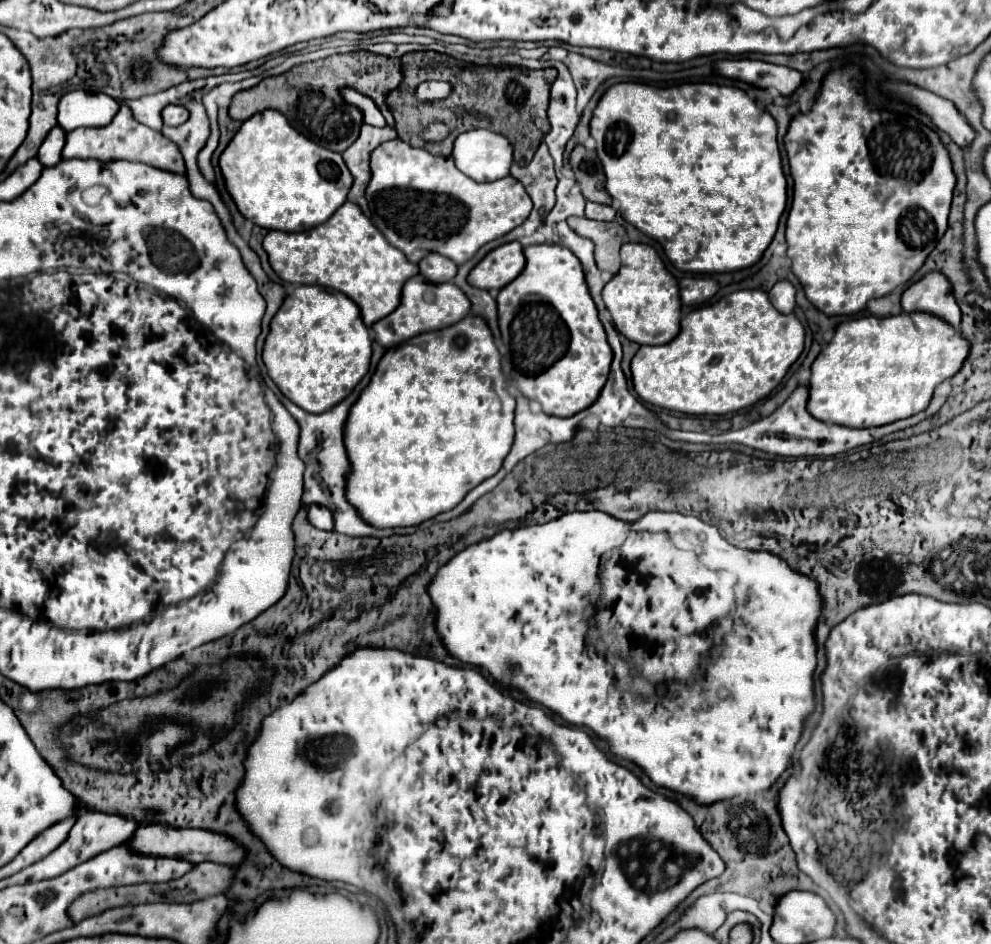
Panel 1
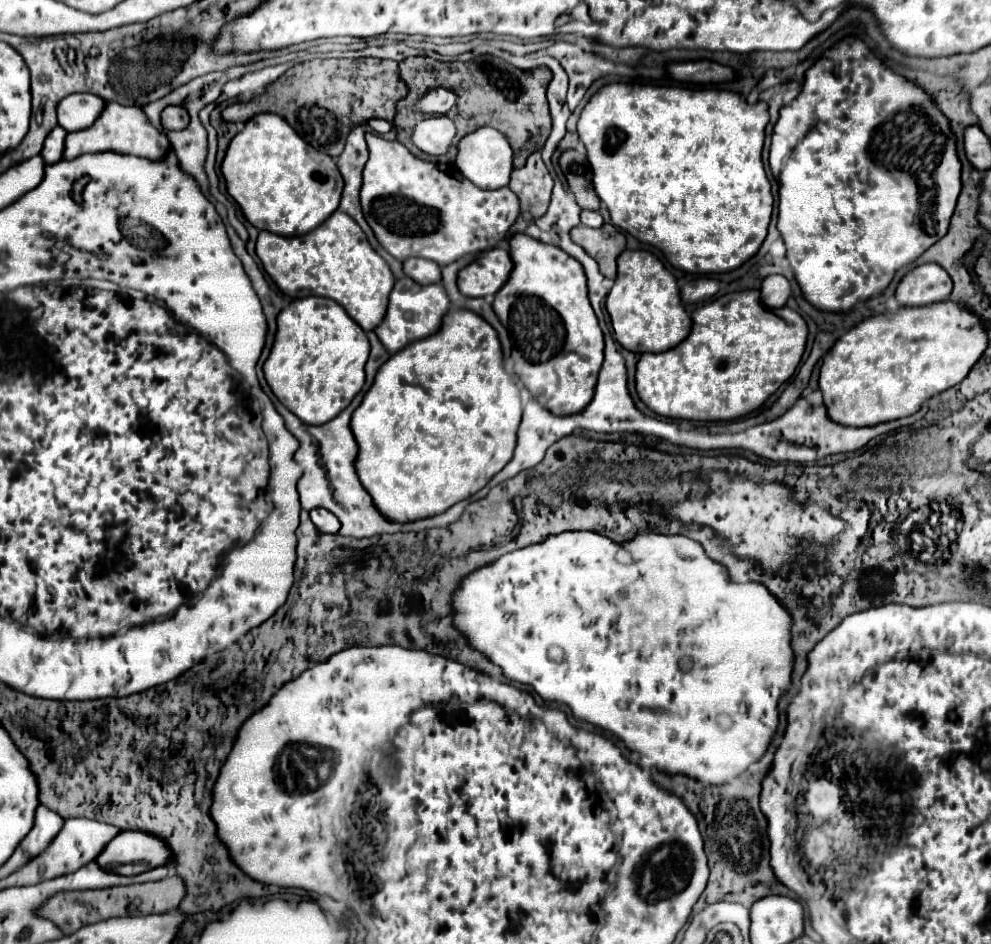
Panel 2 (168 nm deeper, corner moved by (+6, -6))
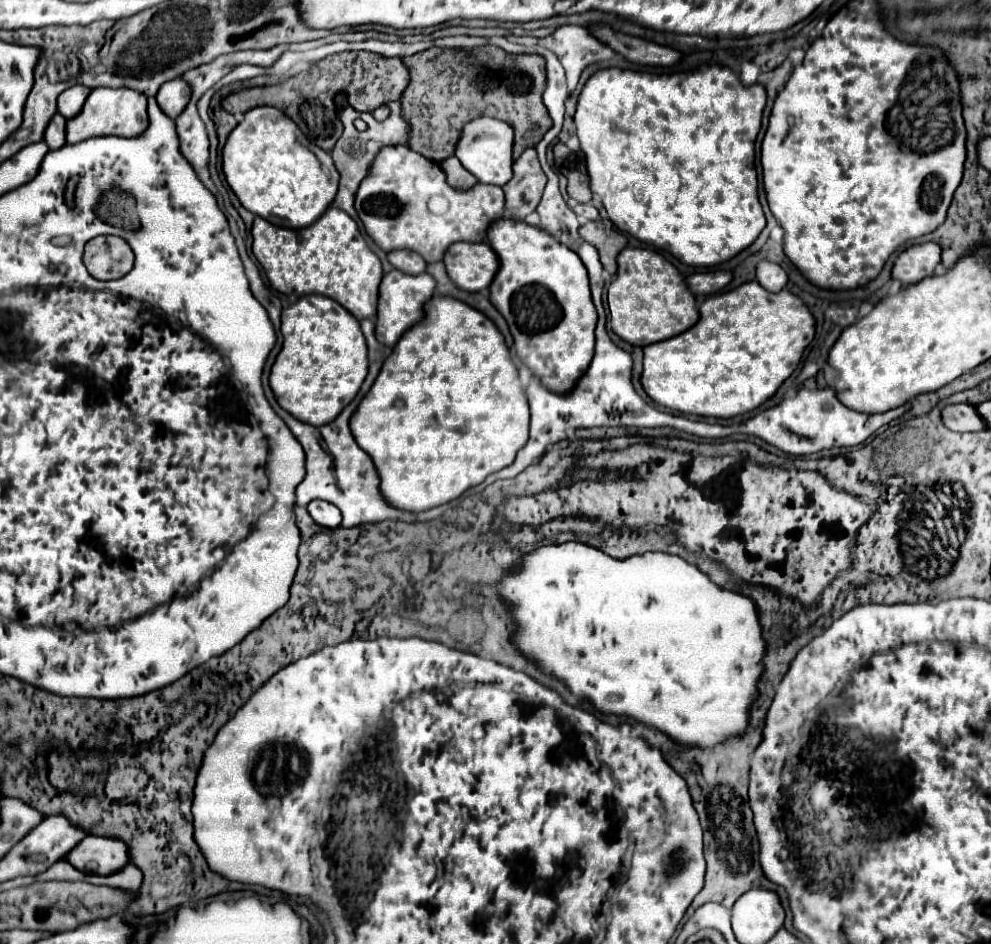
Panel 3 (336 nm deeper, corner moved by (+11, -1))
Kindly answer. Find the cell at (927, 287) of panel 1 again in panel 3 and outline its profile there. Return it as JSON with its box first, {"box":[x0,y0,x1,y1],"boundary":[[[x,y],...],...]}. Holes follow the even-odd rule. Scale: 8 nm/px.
{"box":[892,243,940,287],"boundary":[[[936,243],[914,245],[898,255],[892,269],[892,279],[898,279],[904,287],[908,287],[932,277],[936,265],[940,265],[940,247]]]}

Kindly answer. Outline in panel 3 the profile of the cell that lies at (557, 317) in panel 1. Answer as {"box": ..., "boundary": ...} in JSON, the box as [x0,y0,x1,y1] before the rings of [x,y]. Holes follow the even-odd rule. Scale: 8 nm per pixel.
{"box":[488,219,596,393],"boundary":[[[498,219],[492,223],[488,229],[488,243],[494,247],[500,259],[500,269],[490,285],[490,303],[506,319],[514,337],[518,359],[528,369],[532,369],[540,377],[540,383],[552,393],[570,393],[574,389],[574,383],[588,369],[594,355],[596,309],[590,299],[588,273],[584,263],[572,249],[558,243],[552,235],[514,219]]]}

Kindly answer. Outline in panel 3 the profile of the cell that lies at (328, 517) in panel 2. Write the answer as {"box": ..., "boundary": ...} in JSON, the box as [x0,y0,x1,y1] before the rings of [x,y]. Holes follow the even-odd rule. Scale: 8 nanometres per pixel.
{"box":[308,501,342,529],"boundary":[[[310,501],[308,503],[308,513],[318,525],[330,527],[330,529],[338,527],[340,521],[342,521],[340,511],[332,503],[326,503],[326,501]]]}

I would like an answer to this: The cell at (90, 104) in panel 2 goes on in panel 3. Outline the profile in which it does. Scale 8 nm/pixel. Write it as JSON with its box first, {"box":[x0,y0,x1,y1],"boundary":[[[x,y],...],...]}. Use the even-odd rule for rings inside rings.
{"box":[58,85,90,119],"boundary":[[[74,85],[70,89],[66,89],[64,93],[60,93],[58,97],[58,113],[66,119],[72,119],[80,113],[86,97],[90,95],[90,89],[84,85]]]}

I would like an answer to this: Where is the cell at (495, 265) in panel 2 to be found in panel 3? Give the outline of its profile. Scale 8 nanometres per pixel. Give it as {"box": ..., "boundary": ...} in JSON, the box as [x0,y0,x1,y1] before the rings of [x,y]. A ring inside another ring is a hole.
{"box":[444,243,500,293],"boundary":[[[454,243],[444,255],[444,263],[452,283],[470,293],[488,289],[500,267],[498,255],[488,243]]]}

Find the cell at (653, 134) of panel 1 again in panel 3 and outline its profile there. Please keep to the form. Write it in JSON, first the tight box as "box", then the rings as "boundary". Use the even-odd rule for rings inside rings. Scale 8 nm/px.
{"box":[574,65,766,267],"boundary":[[[702,65],[696,71],[688,73],[638,73],[630,69],[602,69],[596,71],[584,85],[580,97],[578,97],[578,107],[574,115],[574,125],[578,131],[580,147],[586,155],[586,167],[590,175],[590,189],[594,195],[600,197],[604,209],[608,211],[608,219],[624,233],[630,233],[638,241],[650,243],[656,249],[672,253],[678,261],[694,267],[710,267],[724,263],[738,255],[742,249],[754,243],[754,239],[760,235],[760,231],[766,225],[766,217],[762,211],[762,205],[758,201],[758,181],[756,181],[756,171],[754,171],[754,141],[760,131],[760,119],[762,111],[766,105],[766,91],[762,85],[752,85],[744,87],[740,79],[728,69],[728,67],[718,67],[718,65]]]}

